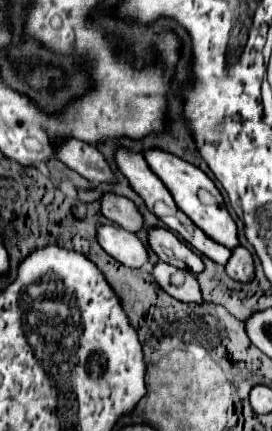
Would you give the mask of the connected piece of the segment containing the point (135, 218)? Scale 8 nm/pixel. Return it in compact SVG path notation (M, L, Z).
M106 194L102 198L102 214L128 232L138 232L144 228L142 212L138 210L138 206L132 200L128 200L124 196Z

